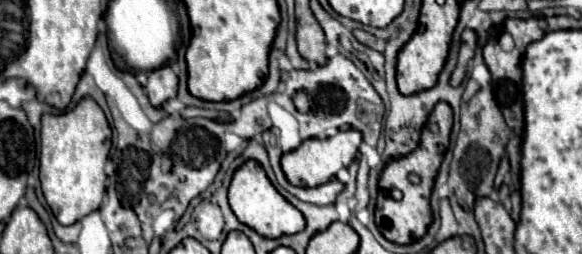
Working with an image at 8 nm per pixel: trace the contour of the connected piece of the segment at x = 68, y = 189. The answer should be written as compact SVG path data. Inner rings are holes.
M83 96L73 110L59 116L43 114L39 178L43 194L61 224L73 224L101 206L107 178L105 160L109 156L109 148L111 126L101 106L91 96Z

